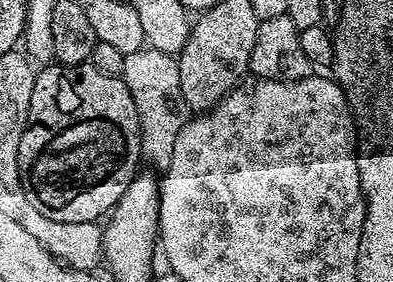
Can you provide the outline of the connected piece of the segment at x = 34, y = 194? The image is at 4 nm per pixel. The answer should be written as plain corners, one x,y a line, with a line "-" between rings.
90,62
81,63
78,67
47,65
36,74
33,97
29,97
27,128
21,133
21,145
17,149
17,165
21,177
21,189
25,189
25,197
29,197
29,201
33,204
33,209
37,209
37,213
45,213
45,217
49,217
49,221
57,221
58,223
93,223
102,220
114,209
117,201
121,201
125,189
135,179
140,170
139,163
141,164
142,153
143,134
139,128
137,105
122,78
105,77
105,73
101,73
97,68
91,66

